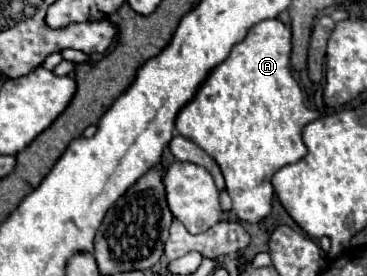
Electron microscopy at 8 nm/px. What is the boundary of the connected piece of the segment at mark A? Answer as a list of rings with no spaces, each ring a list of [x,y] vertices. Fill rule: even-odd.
[[[278,18],[262,20],[260,24],[252,26],[246,38],[232,48],[228,58],[208,74],[208,78],[200,84],[196,96],[176,116],[178,134],[198,144],[218,162],[226,180],[226,190],[232,198],[232,210],[240,220],[246,222],[258,222],[270,214],[270,200],[274,194],[270,178],[276,170],[288,162],[298,162],[306,154],[306,146],[302,142],[302,126],[316,118],[308,108],[304,108],[302,90],[290,74],[290,50],[290,28]]]

